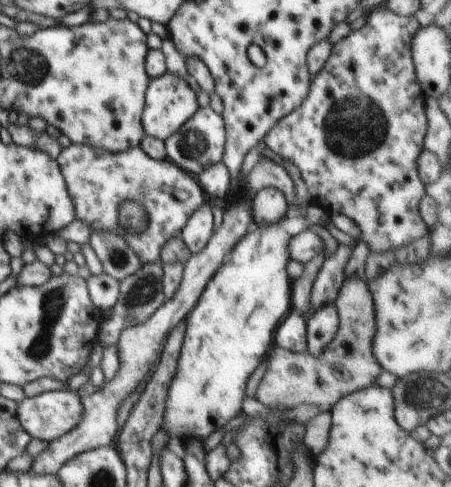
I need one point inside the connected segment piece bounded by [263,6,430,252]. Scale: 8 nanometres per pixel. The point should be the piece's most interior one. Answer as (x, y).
(356, 139)

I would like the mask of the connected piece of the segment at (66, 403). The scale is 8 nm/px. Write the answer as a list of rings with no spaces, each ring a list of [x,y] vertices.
[[[45,389],[42,394],[25,397],[22,402],[17,404],[16,418],[20,422],[20,426],[33,439],[49,443],[74,430],[78,426],[80,418],[84,418],[84,412],[87,411],[82,406],[82,396],[78,392]]]

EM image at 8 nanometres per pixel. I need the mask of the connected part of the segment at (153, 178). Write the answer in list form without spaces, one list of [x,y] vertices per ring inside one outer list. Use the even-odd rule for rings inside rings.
[[[71,144],[60,151],[57,161],[74,203],[76,219],[86,222],[92,230],[116,232],[126,240],[126,244],[143,263],[160,261],[162,246],[168,240],[180,237],[180,232],[184,230],[190,216],[207,199],[195,176],[182,170],[170,160],[150,158],[140,147],[119,153],[109,153],[91,146]]]

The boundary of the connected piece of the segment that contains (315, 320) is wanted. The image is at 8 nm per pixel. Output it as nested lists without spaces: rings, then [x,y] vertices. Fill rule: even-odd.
[[[335,303],[326,304],[313,312],[307,319],[307,352],[314,358],[322,356],[322,352],[336,336],[338,326],[339,318]]]

